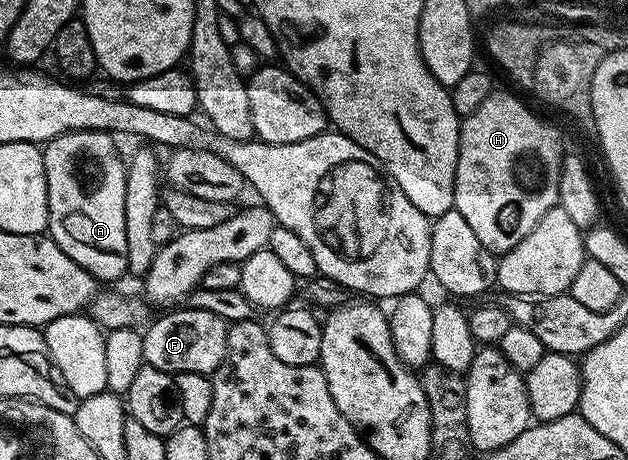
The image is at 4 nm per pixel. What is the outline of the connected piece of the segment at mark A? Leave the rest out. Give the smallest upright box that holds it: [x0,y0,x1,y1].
[43,131,127,283]

